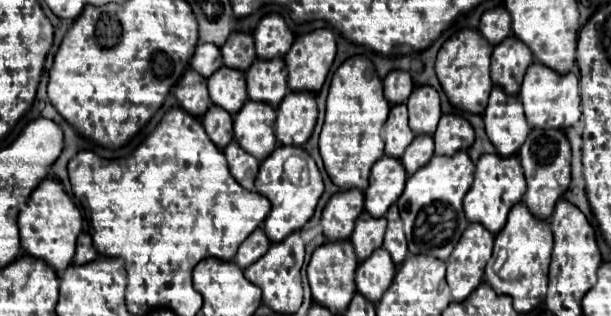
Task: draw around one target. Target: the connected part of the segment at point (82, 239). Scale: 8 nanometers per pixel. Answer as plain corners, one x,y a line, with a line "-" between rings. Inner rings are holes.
83,232
83,234
77,238
77,252
75,252
73,262
75,262
75,264
87,264
87,262
91,262
91,260
95,260
95,258
97,258
97,250
95,250
95,246
93,246
93,240
91,240
89,234

